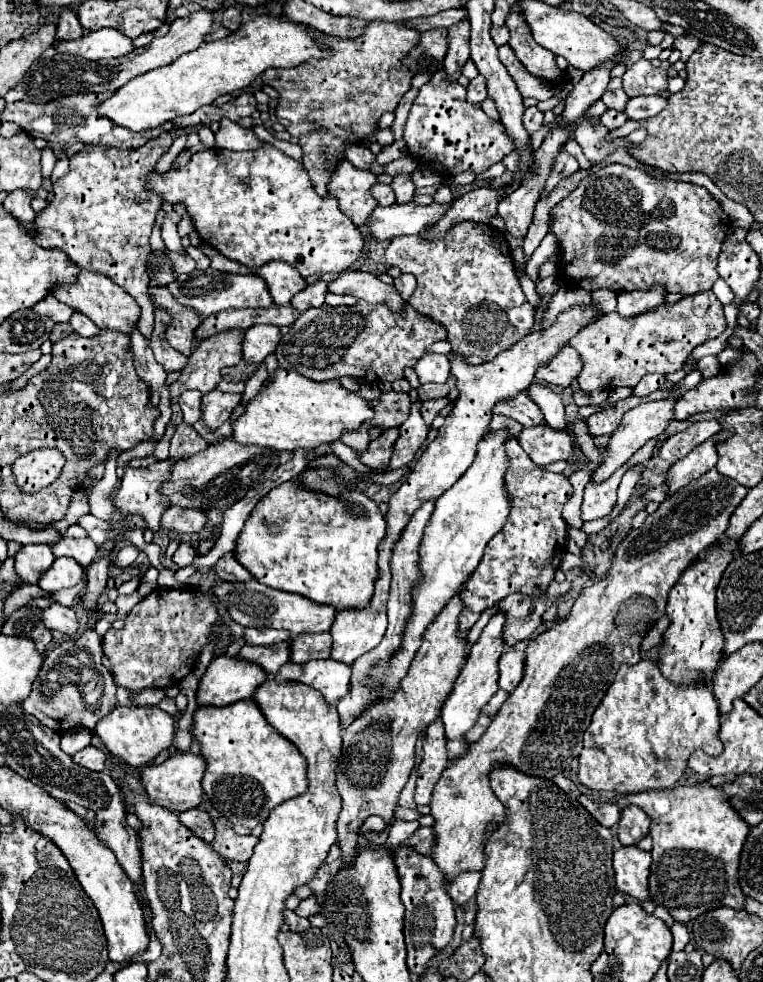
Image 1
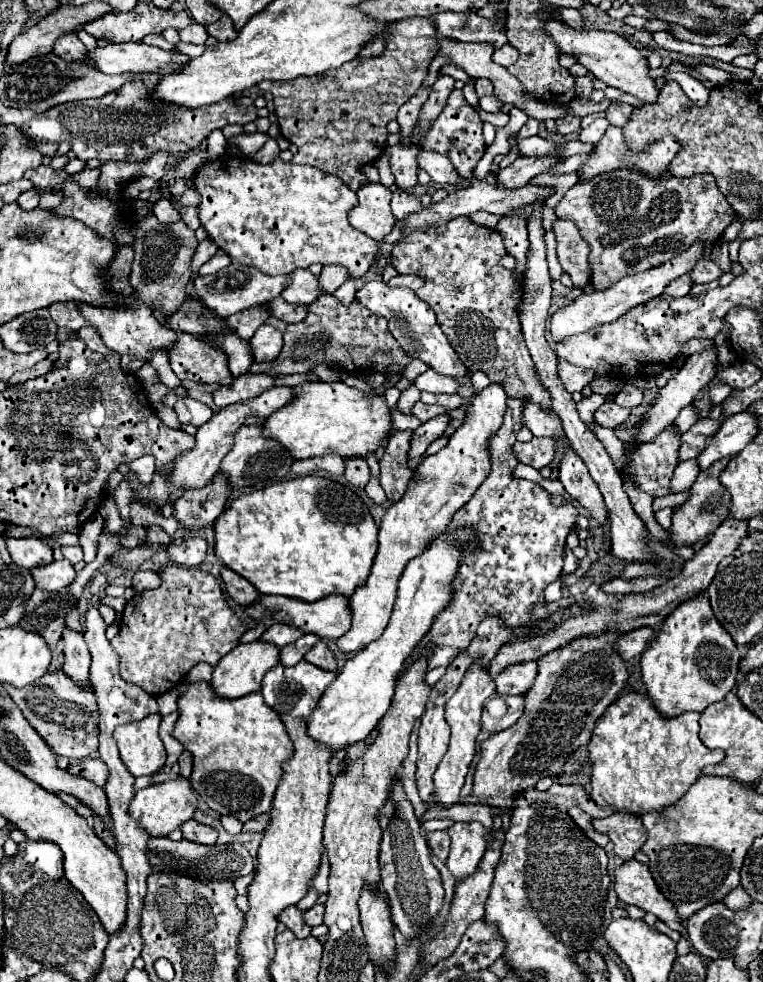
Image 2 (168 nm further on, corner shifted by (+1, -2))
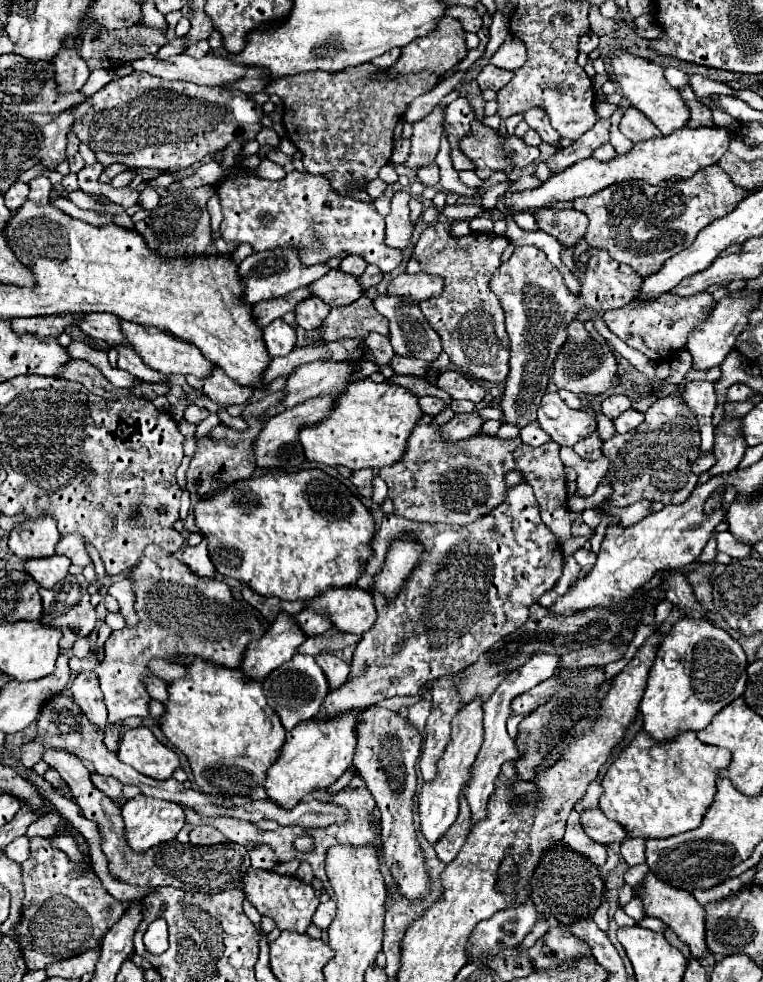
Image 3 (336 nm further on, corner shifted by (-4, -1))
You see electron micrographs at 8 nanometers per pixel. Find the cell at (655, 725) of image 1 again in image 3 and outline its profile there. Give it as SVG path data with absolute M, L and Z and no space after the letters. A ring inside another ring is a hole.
M640 731L602 777L604 793L600 797L600 807L608 819L614 819L624 827L630 839L666 839L692 831L700 827L708 805L714 801L718 773L730 765L730 759L730 751L700 743L692 731L686 731L668 743L656 743L646 735L646 731Z

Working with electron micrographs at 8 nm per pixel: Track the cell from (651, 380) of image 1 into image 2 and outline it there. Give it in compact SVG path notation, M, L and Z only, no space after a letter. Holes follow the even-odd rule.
M625 384L621 392L617 392L615 402L625 408L635 408L643 402L643 388L637 388L635 384Z

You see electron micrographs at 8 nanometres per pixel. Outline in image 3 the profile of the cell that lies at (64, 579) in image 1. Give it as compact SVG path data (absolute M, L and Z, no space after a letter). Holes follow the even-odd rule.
M50 555L46 559L28 559L24 561L24 571L30 573L30 577L40 587L54 587L60 579L68 575L70 559L62 555Z

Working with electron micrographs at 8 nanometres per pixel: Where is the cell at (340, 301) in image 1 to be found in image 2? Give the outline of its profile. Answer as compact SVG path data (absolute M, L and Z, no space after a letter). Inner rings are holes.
M347 280L345 284L341 284L341 288L335 290L335 298L341 300L341 304L349 306L353 300L355 300L355 292L357 292L357 286L353 280Z

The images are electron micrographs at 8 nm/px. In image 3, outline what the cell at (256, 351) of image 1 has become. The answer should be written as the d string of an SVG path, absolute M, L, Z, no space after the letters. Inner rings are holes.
M276 319L268 327L264 327L264 341L270 357L288 355L296 347L296 331L282 319Z

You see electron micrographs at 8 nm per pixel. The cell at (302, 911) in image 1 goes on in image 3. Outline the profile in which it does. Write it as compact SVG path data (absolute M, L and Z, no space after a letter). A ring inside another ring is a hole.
M330 897L328 903L320 903L318 905L312 923L318 925L320 929L328 929L330 923L332 923L332 919L334 919L334 915L336 915L336 903L334 903L334 897Z

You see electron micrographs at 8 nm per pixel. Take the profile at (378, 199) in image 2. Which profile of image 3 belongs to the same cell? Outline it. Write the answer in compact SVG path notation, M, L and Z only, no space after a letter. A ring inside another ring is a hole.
M396 191L392 197L392 211L386 217L386 245L394 249L404 249L410 245L414 223L410 221L410 193Z

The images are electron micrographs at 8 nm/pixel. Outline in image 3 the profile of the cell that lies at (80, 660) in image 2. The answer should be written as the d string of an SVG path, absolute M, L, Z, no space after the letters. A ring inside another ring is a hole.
M92 671L80 673L72 683L72 697L78 703L80 711L94 723L100 731L106 727L106 705L100 691L100 683Z

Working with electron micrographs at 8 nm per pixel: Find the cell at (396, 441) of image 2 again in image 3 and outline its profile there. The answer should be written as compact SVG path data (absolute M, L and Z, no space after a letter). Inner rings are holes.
M420 423L408 439L402 461L380 469L380 477L388 483L388 497L394 501L396 515L412 521L466 525L488 515L502 503L510 487L504 477L510 471L518 471L522 481L534 489L542 521L554 531L558 543L564 543L570 539L570 517L566 507L566 473L558 449L560 445L554 441L530 447L522 443L520 437L500 439L490 435L476 435L450 443L442 439L440 427Z

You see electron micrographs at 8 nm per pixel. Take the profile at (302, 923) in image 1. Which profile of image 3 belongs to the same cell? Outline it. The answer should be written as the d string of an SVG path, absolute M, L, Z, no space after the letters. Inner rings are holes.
M250 867L244 875L244 883L240 887L246 895L246 899L256 907L256 911L264 917L270 917L280 931L296 931L306 933L308 925L312 923L312 915L318 907L318 897L314 895L314 889L310 883L300 881L294 875L278 875L276 871L264 871Z

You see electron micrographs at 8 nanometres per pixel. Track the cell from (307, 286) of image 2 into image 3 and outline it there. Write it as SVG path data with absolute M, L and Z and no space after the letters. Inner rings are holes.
M340 269L328 271L324 277L314 281L310 289L316 297L320 297L324 303L332 307L354 303L364 293L362 285L358 285L358 277L346 275Z

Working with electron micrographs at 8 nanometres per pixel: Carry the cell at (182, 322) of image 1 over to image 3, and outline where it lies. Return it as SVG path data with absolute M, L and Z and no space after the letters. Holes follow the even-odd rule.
M214 367L212 375L206 379L198 379L188 375L186 377L188 385L204 393L210 401L214 401L220 407L230 407L230 405L244 405L252 399L252 389L238 385L234 379L230 379L220 367Z

